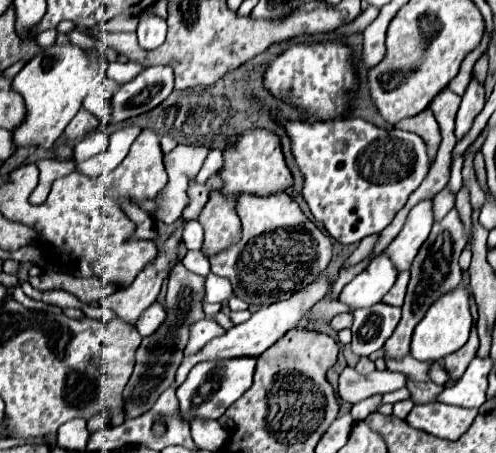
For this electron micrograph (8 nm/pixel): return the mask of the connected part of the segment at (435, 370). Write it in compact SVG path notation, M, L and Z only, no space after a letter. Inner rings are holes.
M433 362L433 366L431 366L431 374L429 374L429 376L431 376L431 380L433 380L435 384L441 384L441 386L445 386L447 380L449 380L445 368L443 368L439 362Z

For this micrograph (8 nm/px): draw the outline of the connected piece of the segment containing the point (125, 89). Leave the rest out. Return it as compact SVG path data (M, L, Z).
M151 66L123 84L113 96L113 124L145 114L173 92L173 68Z

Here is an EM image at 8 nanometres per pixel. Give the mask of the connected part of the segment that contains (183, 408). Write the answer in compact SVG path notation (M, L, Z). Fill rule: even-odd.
M225 360L225 364L197 364L177 390L179 416L185 422L193 422L195 418L219 420L225 414L225 410L249 390L253 382L253 370L255 360Z

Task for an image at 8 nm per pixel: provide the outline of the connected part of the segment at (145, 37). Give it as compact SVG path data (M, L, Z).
M149 12L141 14L141 22L137 28L137 40L139 46L145 50L155 50L165 42L165 32L167 32L167 24L163 18L153 16Z

